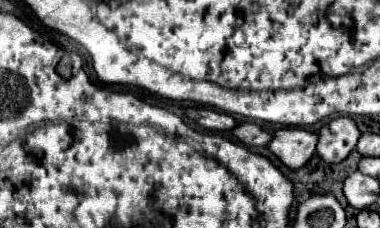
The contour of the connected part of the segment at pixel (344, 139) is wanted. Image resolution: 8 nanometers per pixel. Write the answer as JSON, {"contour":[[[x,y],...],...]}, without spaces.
{"contour":[[[339,116],[329,120],[319,132],[319,142],[317,142],[317,154],[333,164],[333,162],[343,162],[349,152],[355,148],[359,140],[359,128],[353,118],[349,116]]]}

